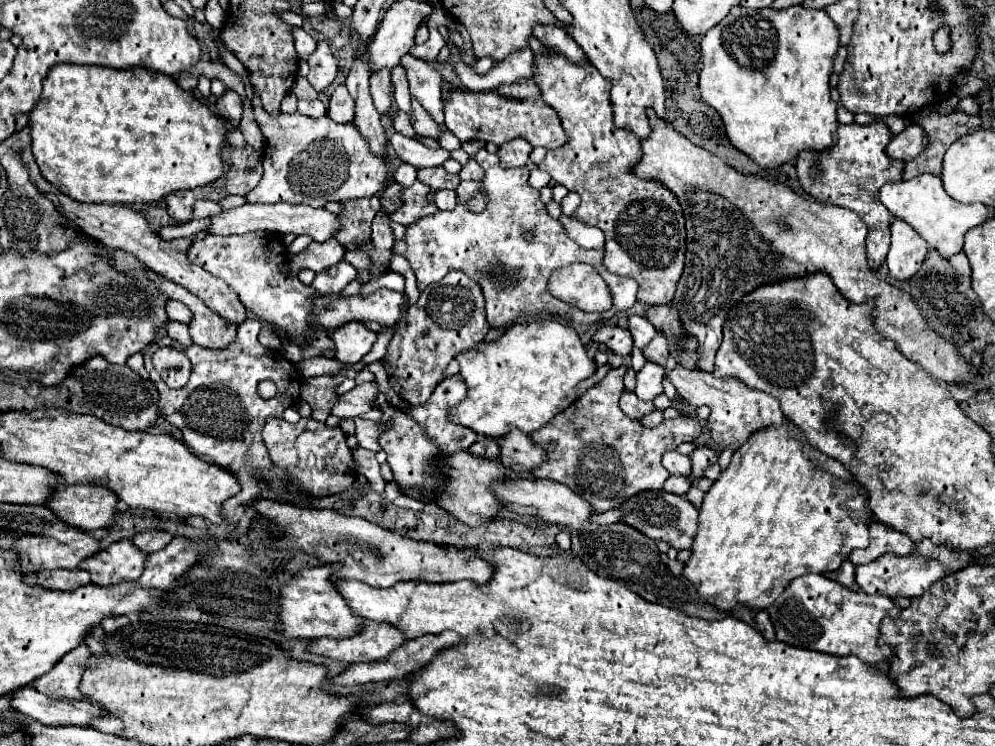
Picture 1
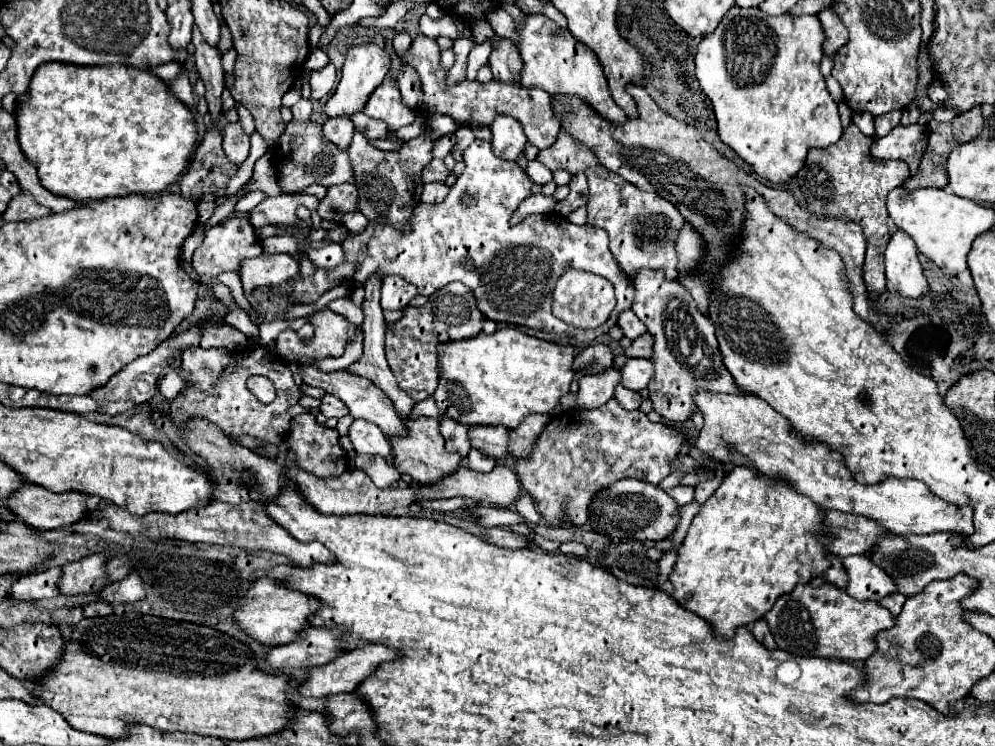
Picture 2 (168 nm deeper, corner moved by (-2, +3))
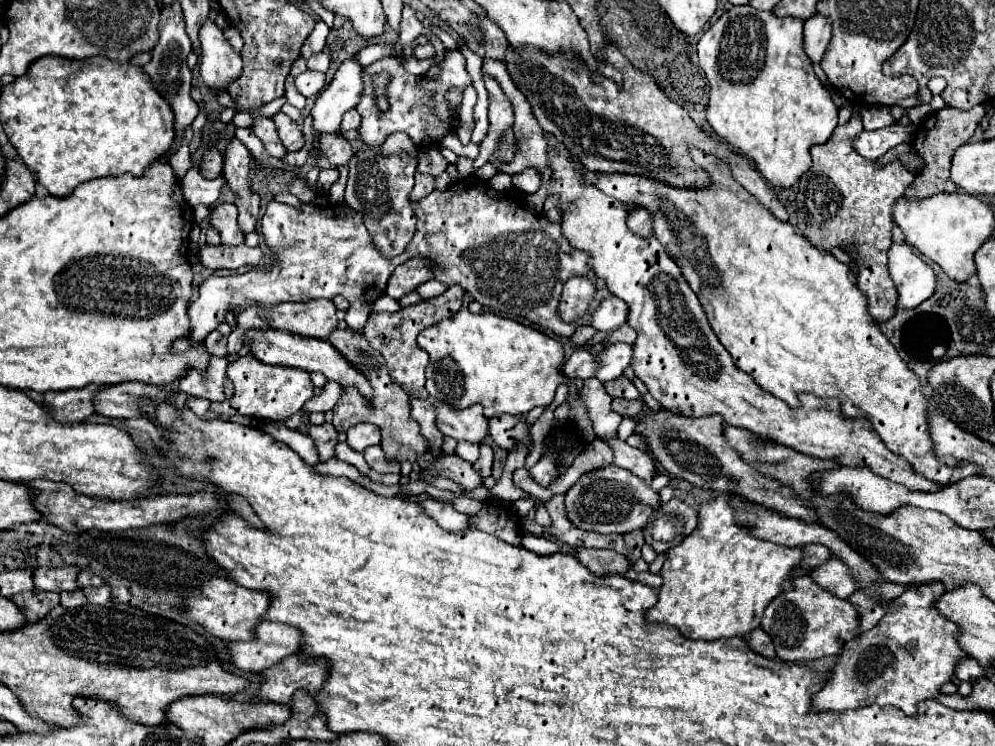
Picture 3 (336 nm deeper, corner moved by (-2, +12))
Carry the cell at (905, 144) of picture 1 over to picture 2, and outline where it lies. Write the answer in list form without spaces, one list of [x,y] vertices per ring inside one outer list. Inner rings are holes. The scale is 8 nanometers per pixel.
[[[898,125],[886,137],[878,137],[870,147],[870,155],[874,159],[906,161],[912,175],[918,169],[922,151],[926,151],[926,131],[920,125],[908,125],[908,127]]]

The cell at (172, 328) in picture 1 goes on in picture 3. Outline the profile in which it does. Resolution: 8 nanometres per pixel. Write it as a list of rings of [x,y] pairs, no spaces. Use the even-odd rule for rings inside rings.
[[[210,356],[206,370],[188,368],[178,388],[186,394],[208,398],[208,400],[224,400],[224,380],[226,380],[228,358]]]

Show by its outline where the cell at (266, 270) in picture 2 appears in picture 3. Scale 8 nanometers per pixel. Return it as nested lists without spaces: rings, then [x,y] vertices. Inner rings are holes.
[[[204,246],[198,250],[198,260],[210,270],[240,270],[240,268],[254,268],[262,264],[264,254],[260,248],[242,246]]]

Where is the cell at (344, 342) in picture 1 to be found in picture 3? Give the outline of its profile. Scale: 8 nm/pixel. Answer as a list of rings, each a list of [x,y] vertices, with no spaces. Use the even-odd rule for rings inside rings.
[[[332,300],[286,302],[262,312],[276,330],[288,330],[298,336],[326,340],[336,328],[336,306]]]

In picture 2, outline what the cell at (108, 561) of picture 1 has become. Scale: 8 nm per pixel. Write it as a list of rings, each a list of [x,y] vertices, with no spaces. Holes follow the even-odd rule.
[[[90,555],[80,561],[68,563],[62,567],[62,575],[58,579],[58,589],[64,595],[96,593],[104,585],[108,585],[108,577],[106,577],[104,569],[106,569],[104,555]]]

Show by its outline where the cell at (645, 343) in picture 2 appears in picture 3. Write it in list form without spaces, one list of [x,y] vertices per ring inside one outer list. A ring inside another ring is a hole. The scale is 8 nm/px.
[[[626,324],[626,326],[622,326],[622,328],[614,330],[614,332],[612,332],[604,342],[606,342],[606,344],[616,344],[616,342],[634,344],[634,342],[636,342],[636,330],[634,330],[634,328],[630,328],[630,326]]]

